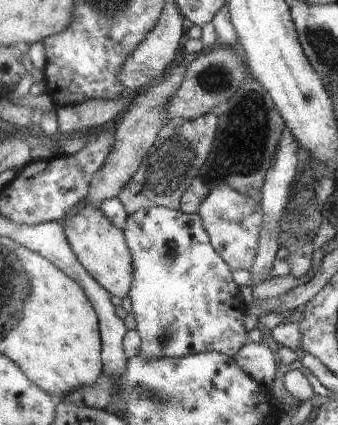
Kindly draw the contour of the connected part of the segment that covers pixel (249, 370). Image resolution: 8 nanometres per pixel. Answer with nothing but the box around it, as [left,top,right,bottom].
[233,340,278,390]

